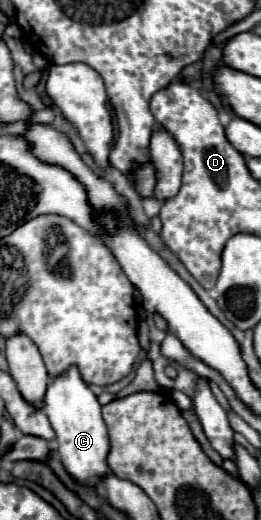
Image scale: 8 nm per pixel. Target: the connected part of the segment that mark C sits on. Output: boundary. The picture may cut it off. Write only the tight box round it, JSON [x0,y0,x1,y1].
[43,367,111,489]

